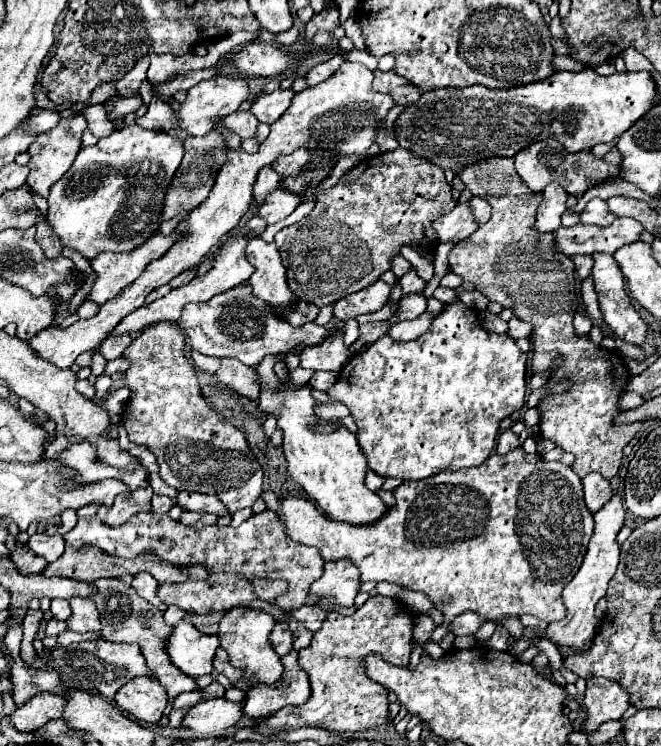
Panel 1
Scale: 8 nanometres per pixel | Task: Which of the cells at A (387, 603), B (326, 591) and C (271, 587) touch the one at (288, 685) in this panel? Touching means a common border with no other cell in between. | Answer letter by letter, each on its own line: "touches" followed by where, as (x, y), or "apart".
A: touches (310, 689)
B: apart
C: apart

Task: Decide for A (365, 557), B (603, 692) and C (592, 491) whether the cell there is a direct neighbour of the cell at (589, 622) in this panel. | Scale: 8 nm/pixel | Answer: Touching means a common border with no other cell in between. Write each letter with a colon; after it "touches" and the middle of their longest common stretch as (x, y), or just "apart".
A: touches (574, 574)
B: apart
C: touches (604, 504)

